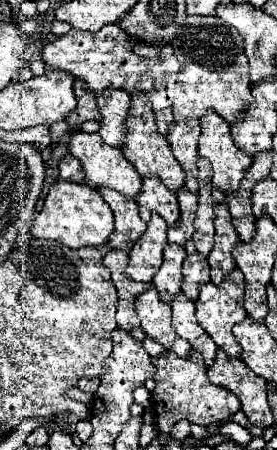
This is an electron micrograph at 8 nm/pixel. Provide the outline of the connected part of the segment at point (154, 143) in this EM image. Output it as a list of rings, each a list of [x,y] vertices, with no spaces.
[[[132,95],[132,105],[130,105],[130,113],[126,119],[126,145],[122,147],[126,159],[134,165],[134,169],[146,177],[146,175],[158,175],[160,181],[172,191],[178,193],[184,185],[184,169],[180,167],[180,163],[174,159],[172,151],[170,151],[170,143],[158,133],[156,129],[156,119],[152,111],[144,109],[144,103],[140,103],[138,99],[142,99],[142,95]]]

